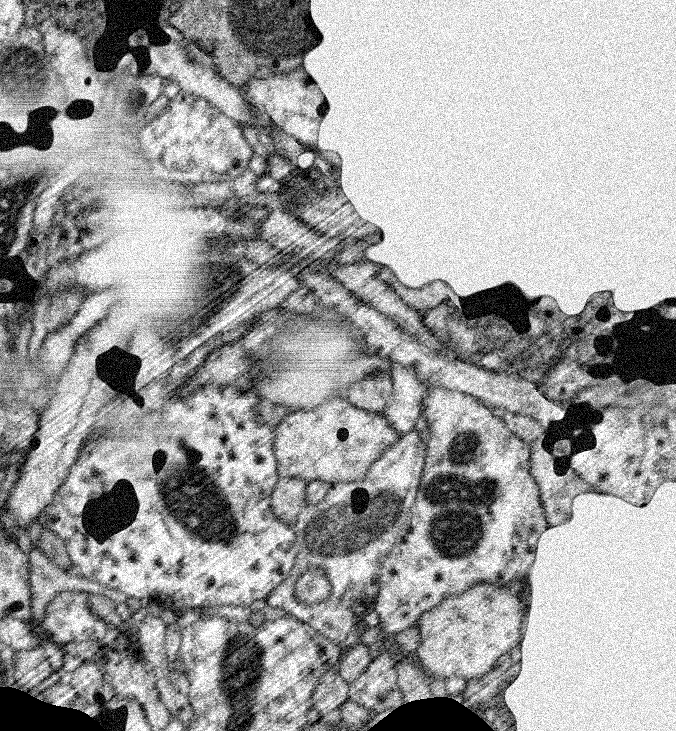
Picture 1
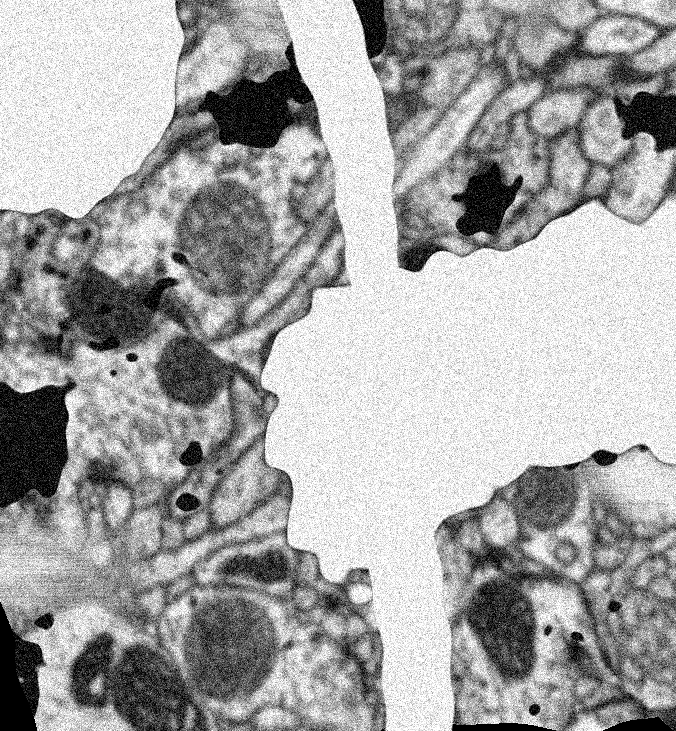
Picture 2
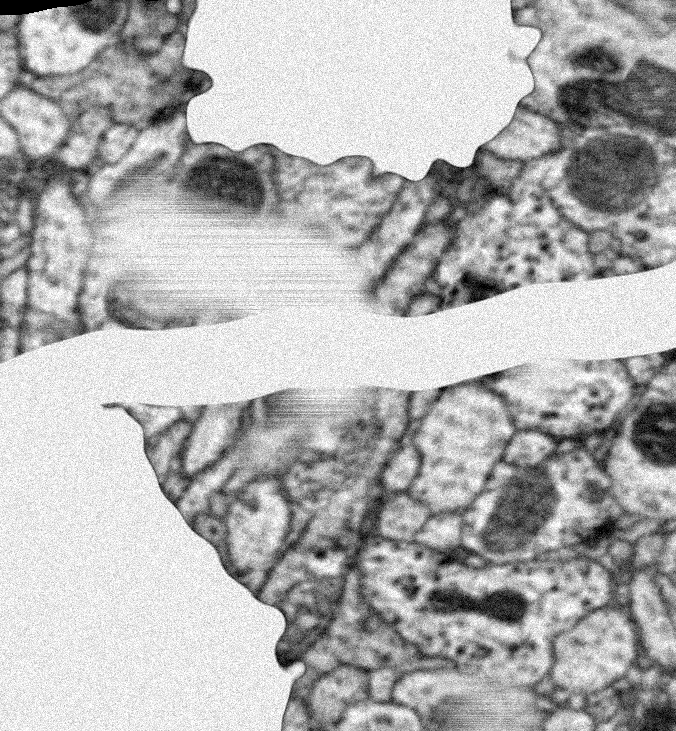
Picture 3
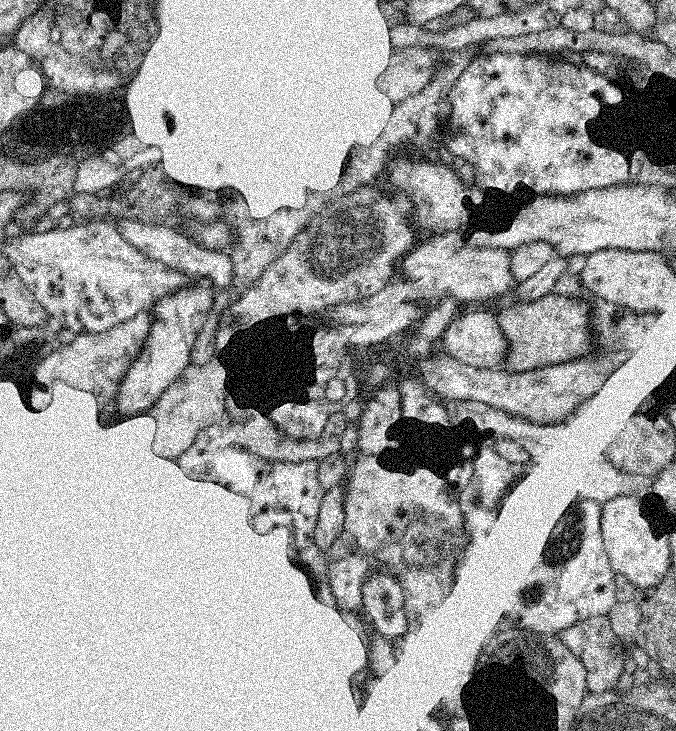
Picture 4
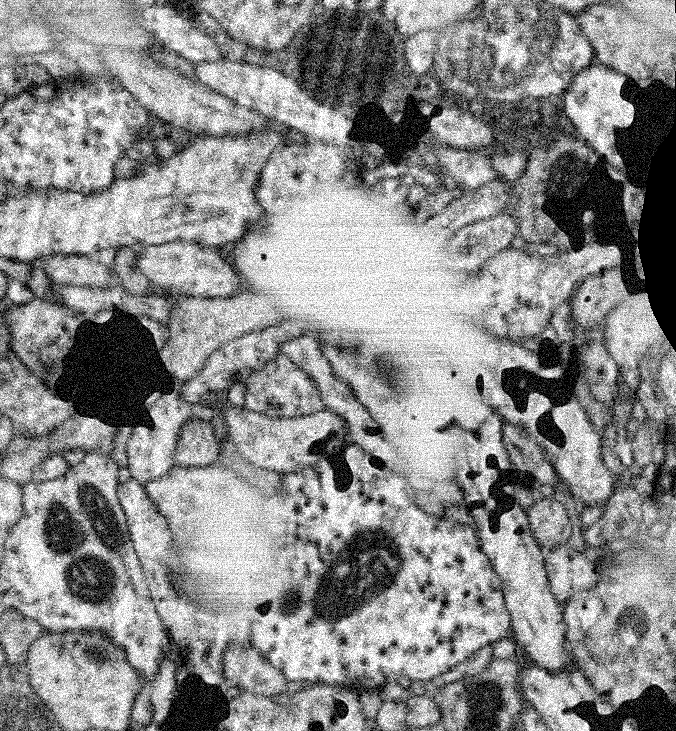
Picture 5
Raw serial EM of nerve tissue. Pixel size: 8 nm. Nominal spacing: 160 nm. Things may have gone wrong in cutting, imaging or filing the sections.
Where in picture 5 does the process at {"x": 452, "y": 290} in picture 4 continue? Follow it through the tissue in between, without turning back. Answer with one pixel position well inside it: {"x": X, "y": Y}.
{"x": 206, "y": 310}

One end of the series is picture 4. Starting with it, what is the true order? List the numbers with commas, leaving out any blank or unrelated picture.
4, 5, 1, 3, 2

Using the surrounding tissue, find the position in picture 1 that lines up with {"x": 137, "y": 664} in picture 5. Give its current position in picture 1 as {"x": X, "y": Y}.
{"x": 405, "y": 610}

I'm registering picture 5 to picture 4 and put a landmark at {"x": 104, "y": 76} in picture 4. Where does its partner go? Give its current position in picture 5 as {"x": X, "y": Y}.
{"x": 492, "y": 94}

